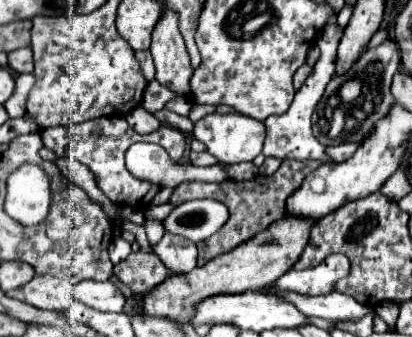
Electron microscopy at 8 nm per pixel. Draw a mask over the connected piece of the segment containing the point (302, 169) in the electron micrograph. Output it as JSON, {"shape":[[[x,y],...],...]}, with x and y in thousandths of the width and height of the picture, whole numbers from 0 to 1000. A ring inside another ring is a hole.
{"shape":[[[689,475],[684,493],[675,499],[675,510],[660,516],[660,522],[621,522],[621,528],[597,534],[597,540],[544,534],[544,540],[529,540],[529,546],[451,540],[451,546],[437,546],[432,558],[422,558],[422,570],[413,582],[417,611],[437,611],[442,599],[476,593],[476,588],[515,588],[515,593],[534,593],[539,605],[549,605],[549,617],[558,629],[558,647],[544,665],[544,677],[534,677],[534,688],[515,694],[510,712],[495,712],[495,718],[481,724],[481,789],[495,789],[505,772],[515,772],[515,766],[524,766],[544,748],[558,748],[578,724],[612,706],[621,688],[641,682],[655,659],[689,647],[699,582],[709,570],[718,570],[718,558],[728,558],[728,546],[738,540],[738,528],[752,510],[762,510],[772,493],[777,493],[772,475],[738,475],[738,481]]]}

